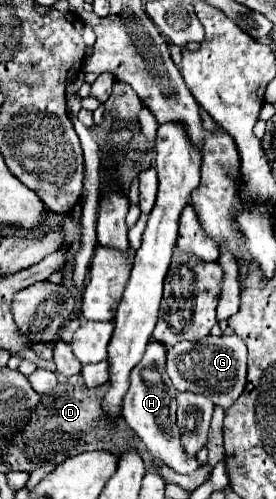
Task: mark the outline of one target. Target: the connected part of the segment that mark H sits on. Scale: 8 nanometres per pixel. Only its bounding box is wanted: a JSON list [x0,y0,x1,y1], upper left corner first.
[122,341,202,475]

